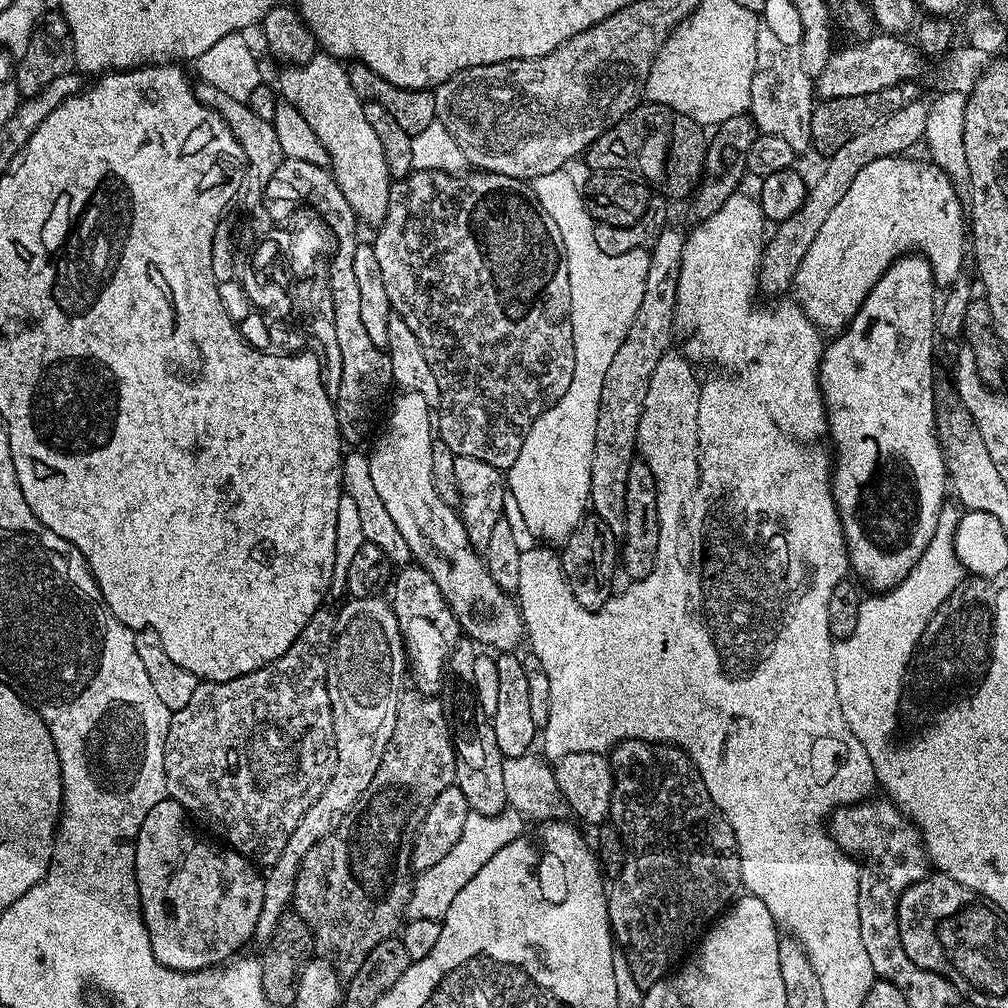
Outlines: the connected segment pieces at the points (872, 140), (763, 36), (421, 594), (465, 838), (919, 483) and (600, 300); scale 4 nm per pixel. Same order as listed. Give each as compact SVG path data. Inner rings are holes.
M907 101L902 108L892 115L878 121L878 123L867 126L862 133L850 138L844 146L840 146L827 159L828 164L820 172L820 177L811 181L808 197L802 202L799 212L795 212L779 221L775 225L776 233L767 237L764 252L760 256L760 270L756 273L756 283L759 291L764 292L765 297L776 298L793 287L798 266L802 258L806 258L806 250L810 250L814 238L818 238L818 230L822 230L822 222L830 218L830 210L838 206L840 199L846 194L850 182L858 174L862 166L868 165L878 158L903 155L907 153L916 142L923 139L926 122L930 118L930 108L925 102Z
M763 22L757 23L756 69L750 86L750 115L764 134L786 138L791 148L804 154L810 148L811 116L814 107L814 80L795 47L777 39Z
M404 566L397 572L400 573L397 576L395 573L396 589L390 595L390 603L398 618L400 633L404 636L404 647L410 653L410 680L416 683L420 694L436 694L441 691L446 679L448 655L462 639L460 623L425 568Z
M511 810L499 812L496 816L469 811L466 824L462 826L462 836L458 838L458 842L454 842L450 854L446 854L442 862L430 866L430 870L415 877L408 899L407 919L430 918L443 921L446 910L450 910L450 902L454 902L455 896L458 895L458 890L462 890L462 886L466 886L466 882L470 882L470 878L474 878L474 874L478 874L478 870L482 870L482 866L486 866L486 862L490 862L490 858L494 858L494 854L498 854L502 846L510 846L510 842L525 835L524 827L524 817Z
M905 254L896 260L878 278L870 294L862 302L858 314L848 323L848 327L827 345L820 360L820 389L824 395L824 406L828 410L828 435L834 449L834 467L832 470L832 497L840 515L840 525L848 547L848 566L857 572L873 593L887 592L909 565L916 560L925 541L932 535L936 522L936 509L945 502L950 492L950 477L941 438L938 435L938 405L936 406L936 388L932 385L932 331L936 328L936 280L932 277L932 267L923 254Z
M575 228L564 238L564 251L568 254L570 274L570 326L574 334L574 362L572 377L560 397L537 418L522 442L522 451L514 458L514 466L506 470L506 488L510 500L520 511L520 520L544 542L563 542L585 519L590 508L590 462L594 462L594 434L598 430L598 402L602 402L602 382L606 382L606 370L638 306L642 306L642 294L646 290L646 274L650 266L650 255L645 249L630 250L617 256L604 251L592 236L584 236Z

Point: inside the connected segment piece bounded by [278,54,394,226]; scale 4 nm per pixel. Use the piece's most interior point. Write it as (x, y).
(320, 89)

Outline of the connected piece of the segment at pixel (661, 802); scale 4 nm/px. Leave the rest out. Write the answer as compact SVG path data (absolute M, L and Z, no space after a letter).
M624 740L611 750L610 763L612 765L613 781L608 815L610 823L618 830L618 834L624 843L624 869L620 876L611 881L610 887L607 889L608 920L612 923L615 947L622 954L626 954L626 962L630 966L630 974L634 976L634 982L638 982L640 988L647 990L653 988L658 981L669 975L670 969L673 967L671 964L676 959L679 961L693 947L697 937L737 899L742 888L740 882L740 855L734 838L734 830L728 825L728 820L710 798L710 794L698 774L696 763L682 749L677 748L675 744L662 744L646 740Z

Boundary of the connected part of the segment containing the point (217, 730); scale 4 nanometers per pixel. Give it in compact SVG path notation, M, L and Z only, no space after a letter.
M323 611L314 614L306 626L302 626L302 634L294 638L290 650L282 654L274 662L254 670L250 674L242 674L233 680L209 680L197 683L194 690L194 698L182 706L182 710L172 713L170 730L166 734L166 786L168 796L176 800L184 807L189 817L200 816L200 820L212 832L217 832L226 841L227 847L233 848L238 854L242 854L247 860L257 866L270 866L286 850L286 841L290 834L294 834L294 826L298 826L302 814L314 806L318 794L326 790L326 786L332 777L332 765L334 763L334 745L332 742L332 708L326 699L326 632L324 636Z

